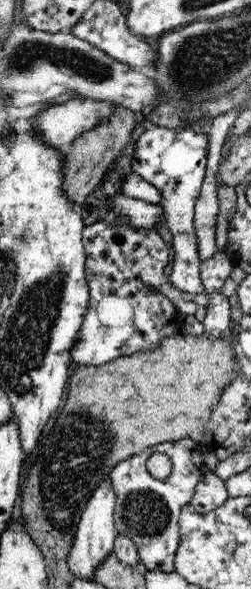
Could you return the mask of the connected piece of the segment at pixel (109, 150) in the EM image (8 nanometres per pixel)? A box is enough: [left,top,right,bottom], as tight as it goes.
[62,105,136,210]

